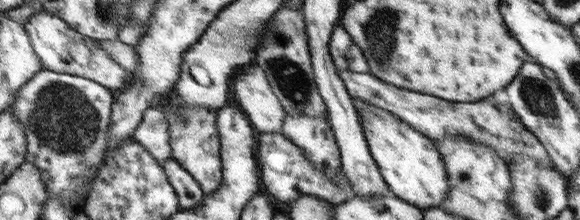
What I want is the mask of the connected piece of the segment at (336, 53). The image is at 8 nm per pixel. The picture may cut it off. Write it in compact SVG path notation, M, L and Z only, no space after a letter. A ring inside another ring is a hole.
M342 25L333 30L329 47L338 69L350 69L361 73L372 71L364 51Z

